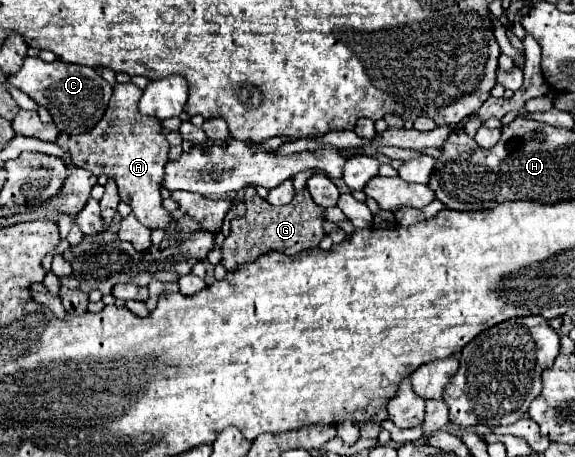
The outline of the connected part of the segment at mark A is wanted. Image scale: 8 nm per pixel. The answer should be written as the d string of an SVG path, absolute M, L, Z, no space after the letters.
M116 83L110 105L108 105L104 117L100 119L100 123L88 133L70 137L68 147L70 147L72 163L76 167L88 169L94 175L104 173L110 179L114 179L116 185L118 185L118 191L120 191L120 199L132 207L132 213L136 215L136 219L142 225L146 225L150 229L160 227L164 231L176 231L174 223L170 221L170 213L166 209L162 209L162 197L160 197L160 185L162 185L160 181L164 177L164 165L168 163L168 147L170 145L162 135L160 121L152 119L152 117L146 117L146 115L140 115L140 111L138 111L140 95L142 95L142 89L138 89L134 83Z

